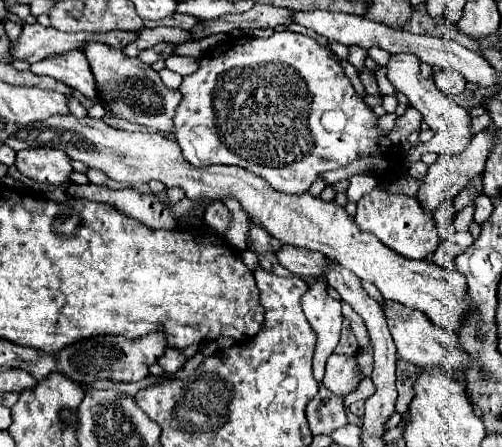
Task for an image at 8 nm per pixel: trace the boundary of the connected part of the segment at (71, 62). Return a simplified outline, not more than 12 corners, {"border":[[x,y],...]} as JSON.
{"border":[[81,51],[31,65],[85,97],[97,99],[95,79]]}

